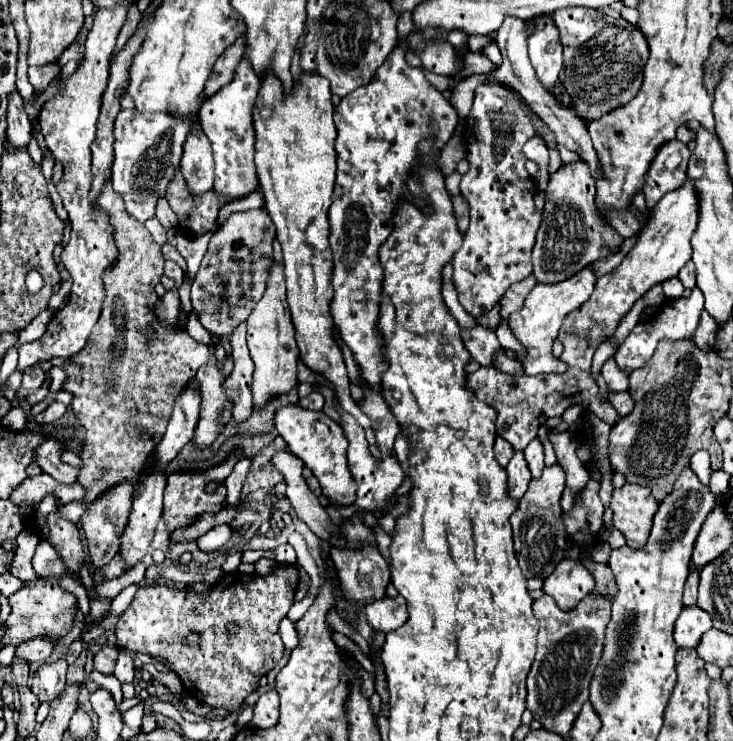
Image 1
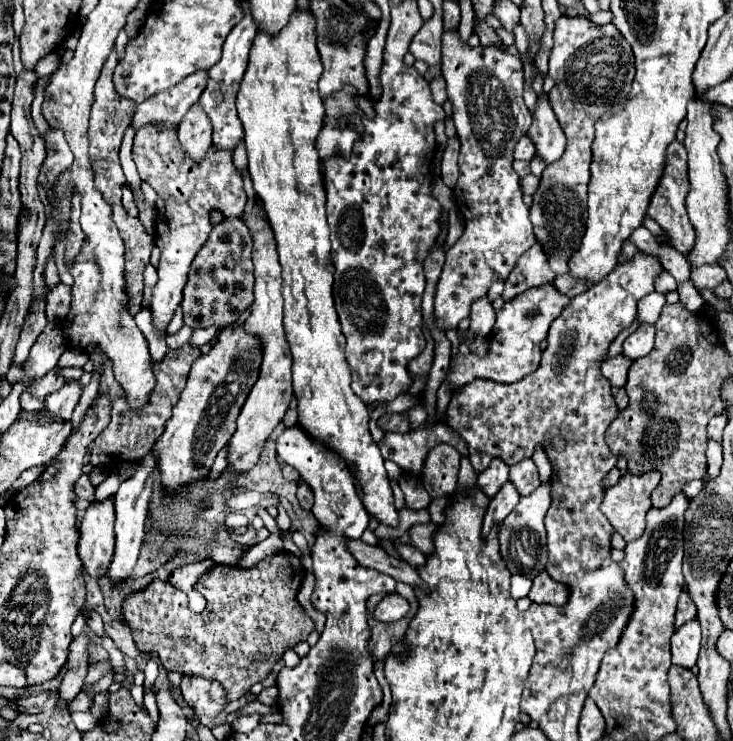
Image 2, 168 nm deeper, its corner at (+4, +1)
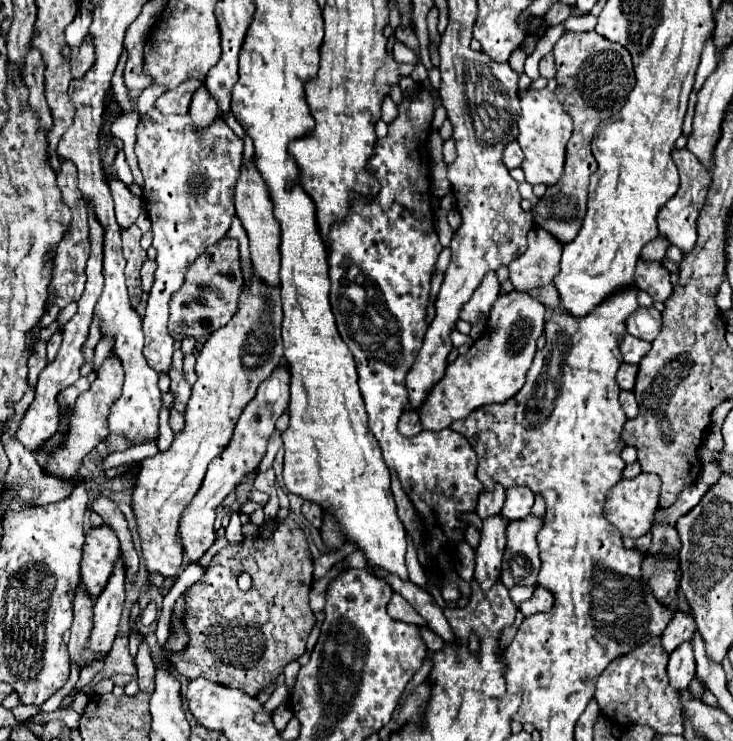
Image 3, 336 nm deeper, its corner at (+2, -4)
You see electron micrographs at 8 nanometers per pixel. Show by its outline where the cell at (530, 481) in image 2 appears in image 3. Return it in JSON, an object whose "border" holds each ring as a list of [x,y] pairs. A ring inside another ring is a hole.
{"border":[[[512,487],[506,491],[506,503],[502,507],[502,517],[506,521],[518,521],[530,515],[530,509],[534,505],[534,495],[530,489],[524,487]]]}

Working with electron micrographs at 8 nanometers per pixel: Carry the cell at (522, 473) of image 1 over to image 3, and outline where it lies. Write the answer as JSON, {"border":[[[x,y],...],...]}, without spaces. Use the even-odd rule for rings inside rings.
{"border":[[[494,515],[484,519],[484,529],[482,529],[482,539],[476,549],[476,573],[474,579],[478,581],[480,589],[484,593],[490,591],[490,587],[498,581],[500,577],[500,565],[502,565],[502,553],[506,545],[506,531],[508,521],[504,517]]]}

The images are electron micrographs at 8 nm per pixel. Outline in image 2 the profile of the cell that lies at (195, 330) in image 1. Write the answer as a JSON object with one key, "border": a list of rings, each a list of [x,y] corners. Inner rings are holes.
{"border":[[[208,326],[208,328],[198,328],[198,330],[194,330],[194,334],[192,334],[192,338],[190,338],[190,344],[194,344],[194,346],[204,346],[204,344],[208,344],[212,338],[214,338],[214,334],[216,334],[216,326]]]}

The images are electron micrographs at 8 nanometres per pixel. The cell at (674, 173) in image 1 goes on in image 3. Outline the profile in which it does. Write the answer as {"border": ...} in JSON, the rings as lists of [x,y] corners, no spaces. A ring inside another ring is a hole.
{"border":[[[674,149],[672,151],[672,159],[680,171],[680,189],[678,193],[660,209],[658,213],[658,231],[662,235],[666,235],[670,239],[672,245],[680,247],[684,253],[692,251],[694,245],[696,245],[696,239],[698,239],[698,233],[696,233],[696,219],[700,215],[700,209],[704,207],[704,201],[706,201],[706,193],[712,185],[712,175],[710,171],[688,151],[688,149]]]}

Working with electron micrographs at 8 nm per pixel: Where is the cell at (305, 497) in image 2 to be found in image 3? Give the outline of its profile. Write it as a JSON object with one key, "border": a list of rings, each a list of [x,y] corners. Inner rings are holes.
{"border":[[[304,501],[302,505],[302,515],[316,527],[320,529],[322,527],[322,517],[324,517],[324,511],[320,507],[316,507],[316,503],[310,503],[310,501]]]}

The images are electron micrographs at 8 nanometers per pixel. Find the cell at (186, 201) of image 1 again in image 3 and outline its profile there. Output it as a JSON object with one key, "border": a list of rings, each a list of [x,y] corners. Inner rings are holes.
{"border":[[[150,109],[138,123],[136,157],[144,175],[142,199],[152,221],[152,245],[158,251],[156,279],[148,293],[144,313],[144,357],[154,371],[168,373],[174,353],[174,339],[166,327],[168,301],[182,287],[184,275],[196,257],[208,245],[220,241],[230,229],[234,217],[234,185],[242,165],[242,139],[220,119],[210,129],[204,129],[204,133],[196,133],[188,115],[162,115],[158,109]]]}

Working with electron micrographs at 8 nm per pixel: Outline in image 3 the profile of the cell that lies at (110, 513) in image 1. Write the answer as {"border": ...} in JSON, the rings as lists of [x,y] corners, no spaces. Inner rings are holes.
{"border":[[[108,525],[90,529],[84,543],[84,557],[80,569],[82,583],[90,597],[98,597],[106,587],[112,569],[118,561],[118,553],[120,543],[116,539],[116,533],[112,533]]]}

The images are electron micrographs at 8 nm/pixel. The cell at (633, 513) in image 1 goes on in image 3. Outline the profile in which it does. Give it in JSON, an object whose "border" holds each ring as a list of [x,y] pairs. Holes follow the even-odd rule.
{"border":[[[640,473],[634,479],[620,479],[606,497],[606,505],[604,505],[604,515],[606,519],[624,535],[624,537],[632,537],[638,539],[642,535],[646,535],[652,527],[654,521],[654,511],[658,509],[658,491],[660,491],[660,477],[656,475],[648,475],[648,473]]]}

